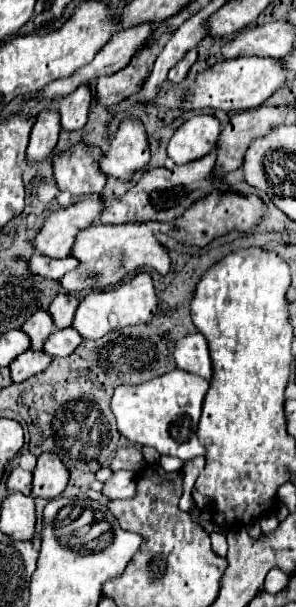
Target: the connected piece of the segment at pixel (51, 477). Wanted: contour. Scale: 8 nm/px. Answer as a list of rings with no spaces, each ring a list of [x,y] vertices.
[[[52,452],[40,454],[34,470],[32,496],[52,500],[58,498],[66,486],[68,486],[68,468],[64,466],[64,462]]]

